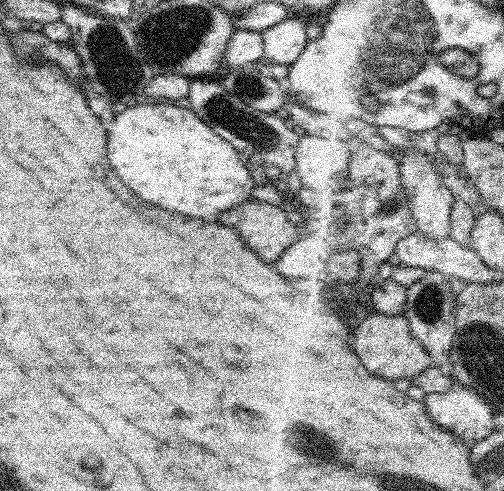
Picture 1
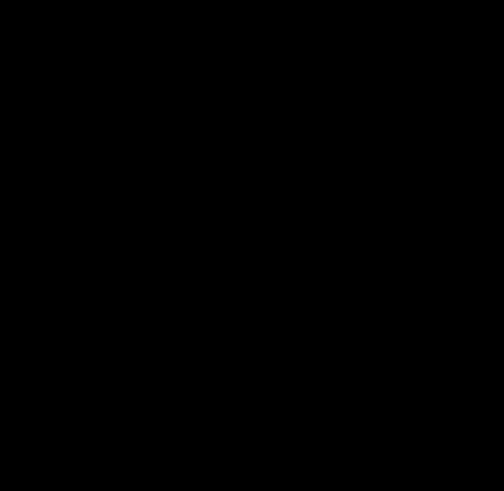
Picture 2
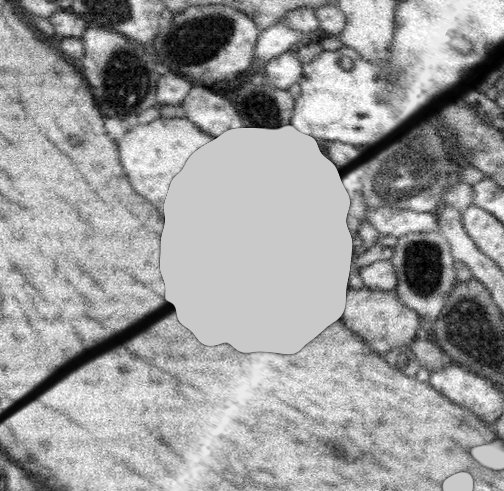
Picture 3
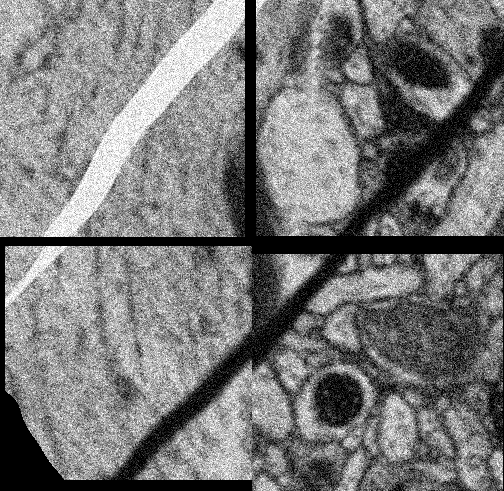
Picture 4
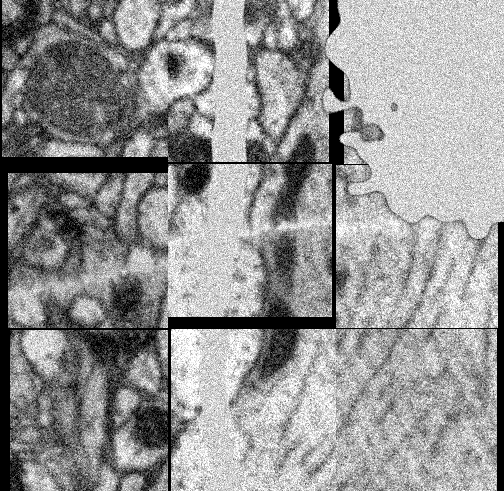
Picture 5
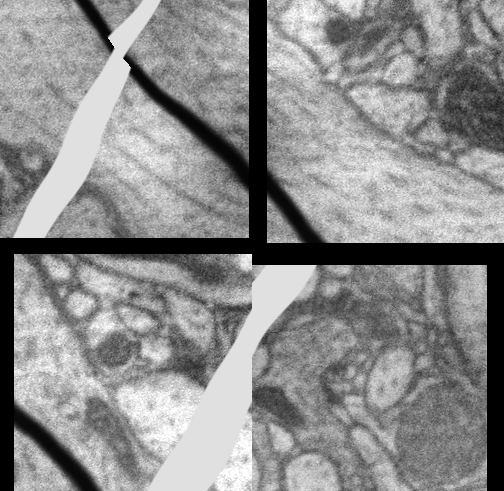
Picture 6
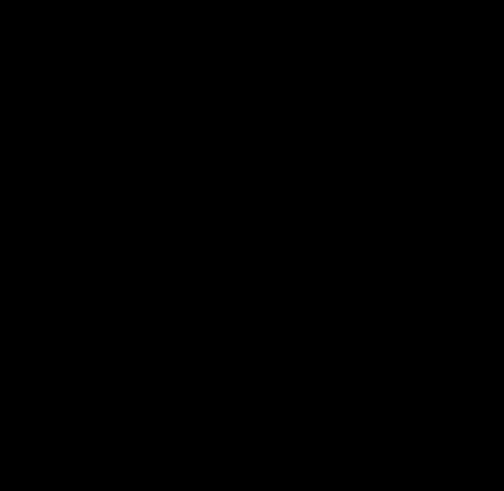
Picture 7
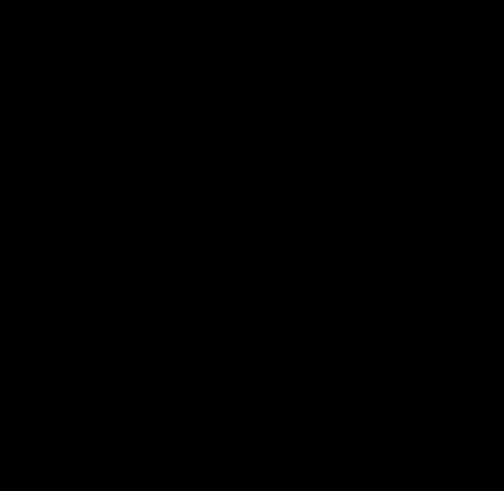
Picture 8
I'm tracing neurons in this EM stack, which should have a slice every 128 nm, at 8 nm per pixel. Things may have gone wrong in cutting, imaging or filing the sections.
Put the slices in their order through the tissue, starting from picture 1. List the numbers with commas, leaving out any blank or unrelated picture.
1, 3, 4, 5, 6

